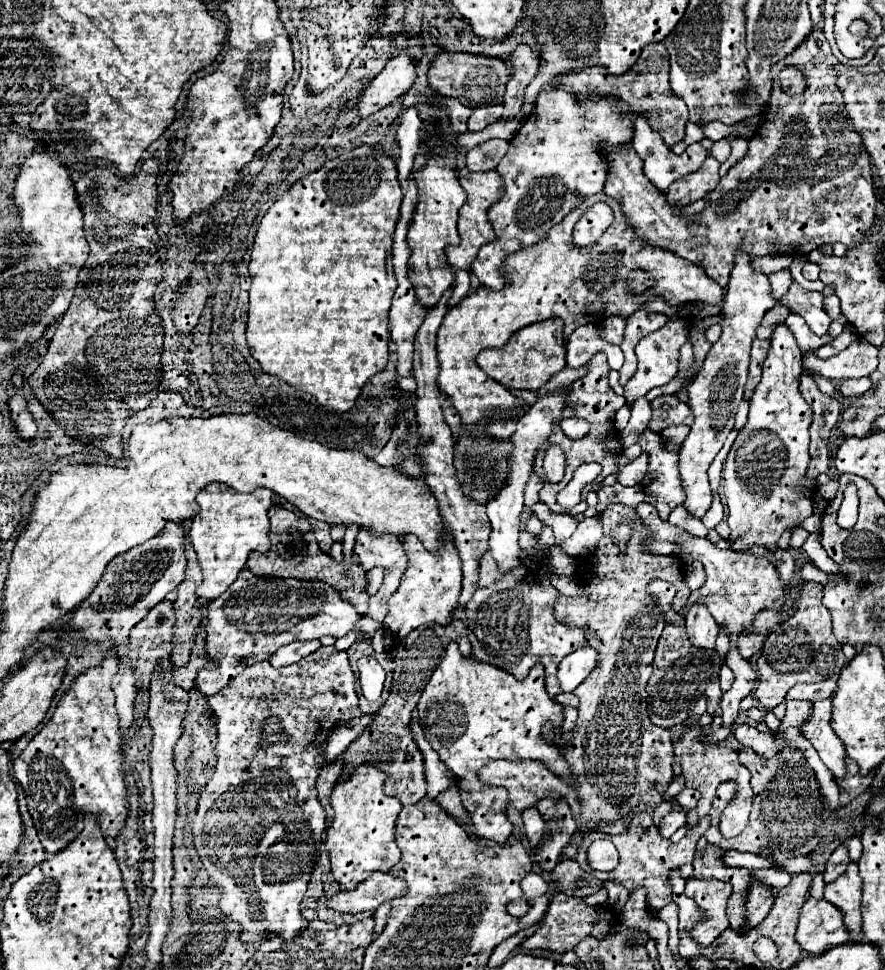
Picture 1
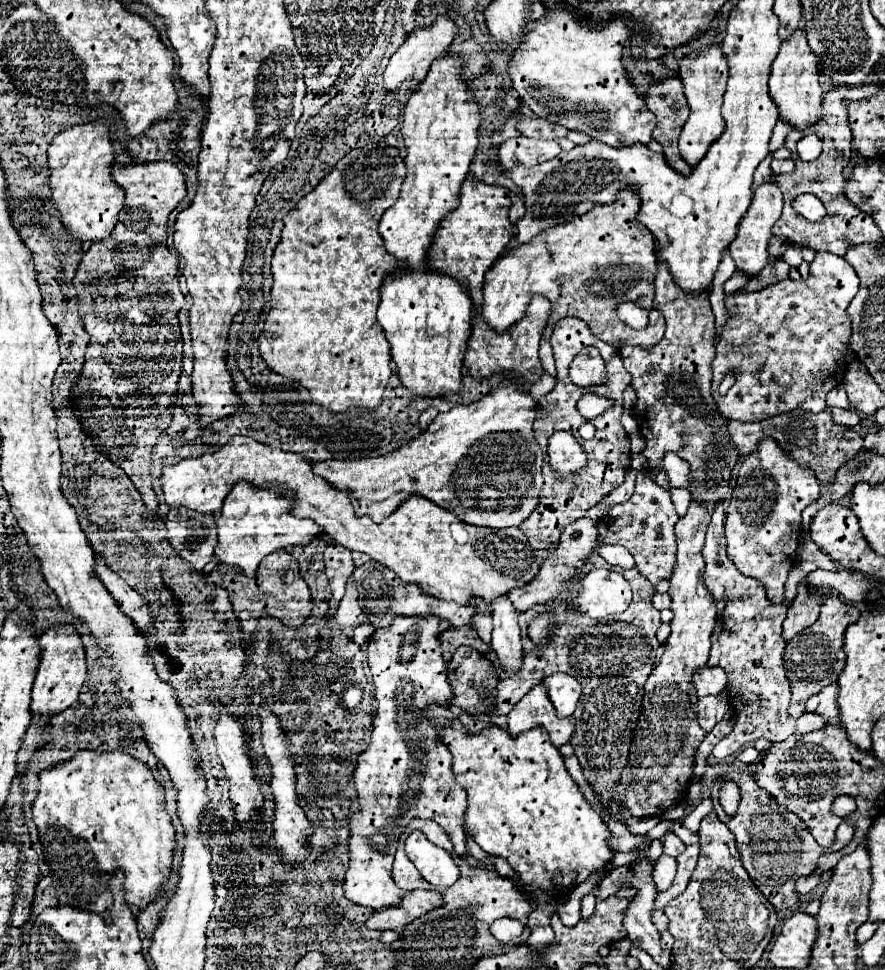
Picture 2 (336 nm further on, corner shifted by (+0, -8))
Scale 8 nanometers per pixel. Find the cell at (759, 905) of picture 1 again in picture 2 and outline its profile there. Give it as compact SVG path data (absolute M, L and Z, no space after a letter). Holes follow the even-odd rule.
M749 764L743 768L733 768L721 776L725 776L725 780L737 782L741 788L739 810L733 818L729 818L719 804L719 786L721 786L719 778L711 786L711 796L713 796L717 816L723 818L727 822L729 830L735 834L737 850L741 854L741 862L743 862L745 870L749 874L771 874L771 876L763 876L763 878L753 878L753 882L765 894L765 898L775 906L775 910L795 906L799 902L799 894L795 892L797 876L793 876L793 874L799 872L799 876L809 876L817 868L817 860L821 854L843 850L851 842L851 838L855 834L855 826L843 822L837 828L835 844L831 848L823 848L815 842L815 838L811 836L807 826L803 826L803 820L799 820L797 814L785 810L785 806L779 806L775 802L775 798L771 798L771 794L767 794L765 790L759 790L759 784L755 782L755 764Z

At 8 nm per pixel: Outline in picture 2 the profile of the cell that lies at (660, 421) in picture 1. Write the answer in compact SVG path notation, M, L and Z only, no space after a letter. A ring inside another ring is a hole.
M793 410L787 414L779 414L775 418L767 418L755 424L745 424L745 422L729 422L729 434L733 438L733 442L739 446L741 456L751 454L757 444L763 438L773 438L787 454L791 454L801 466L807 466L815 472L817 480L821 480L823 484L833 482L835 472L839 470L839 464L851 460L863 446L863 436L859 432L855 432L853 428L845 428L833 422L831 414L827 410L813 414L813 412L805 412L805 410Z

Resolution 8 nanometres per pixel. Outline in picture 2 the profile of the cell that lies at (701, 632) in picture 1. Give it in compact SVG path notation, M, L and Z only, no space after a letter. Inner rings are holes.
M703 668L695 674L695 688L697 696L707 696L707 694L721 694L723 688L727 686L727 676L723 668Z

